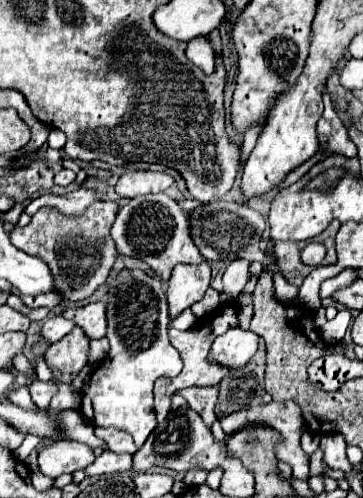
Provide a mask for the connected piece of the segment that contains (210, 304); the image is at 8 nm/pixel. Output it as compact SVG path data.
M210 287L210 289L206 291L204 299L192 305L192 313L194 313L198 319L202 319L206 313L212 313L214 309L218 309L218 305L220 305L220 293Z

